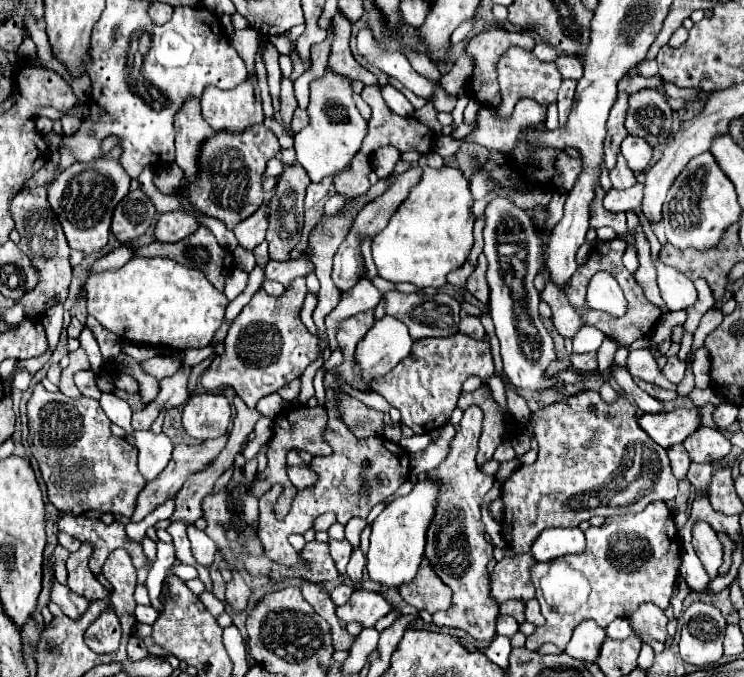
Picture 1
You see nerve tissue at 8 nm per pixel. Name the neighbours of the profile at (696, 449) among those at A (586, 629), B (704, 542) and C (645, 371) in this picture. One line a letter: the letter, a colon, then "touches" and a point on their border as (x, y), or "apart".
A: apart
B: apart
C: apart

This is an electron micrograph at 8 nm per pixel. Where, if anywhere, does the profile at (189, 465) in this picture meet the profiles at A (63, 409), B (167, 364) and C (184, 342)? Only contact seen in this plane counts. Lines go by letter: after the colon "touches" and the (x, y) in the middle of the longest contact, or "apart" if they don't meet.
A: touches (136, 498)
B: apart
C: apart

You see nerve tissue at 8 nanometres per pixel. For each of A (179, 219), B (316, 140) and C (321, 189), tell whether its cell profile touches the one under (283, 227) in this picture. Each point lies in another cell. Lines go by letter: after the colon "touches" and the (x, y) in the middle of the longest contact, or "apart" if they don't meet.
A: apart
B: touches (305, 171)
C: touches (305, 195)

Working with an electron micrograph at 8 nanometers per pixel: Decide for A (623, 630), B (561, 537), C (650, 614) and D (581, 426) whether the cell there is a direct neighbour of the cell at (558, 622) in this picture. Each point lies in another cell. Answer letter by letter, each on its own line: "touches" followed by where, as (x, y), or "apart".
A: touches (615, 619)
B: touches (582, 550)
C: touches (647, 601)
D: touches (636, 512)

